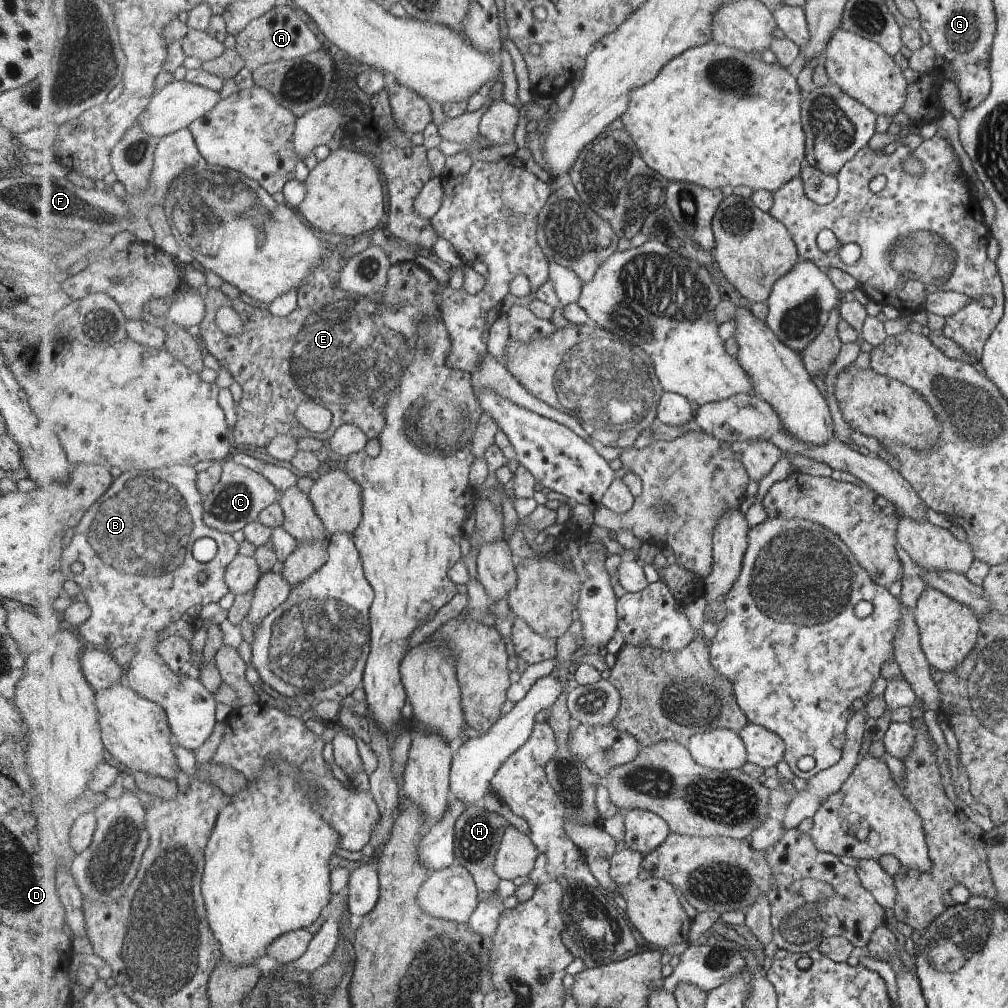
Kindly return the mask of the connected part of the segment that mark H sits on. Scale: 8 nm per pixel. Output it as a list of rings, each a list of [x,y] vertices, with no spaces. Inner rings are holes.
[[[478,803],[465,809],[456,822],[456,854],[459,862],[469,869],[476,879],[480,901],[490,899],[498,890],[502,878],[496,873],[496,858],[509,822],[499,813],[487,810]]]

